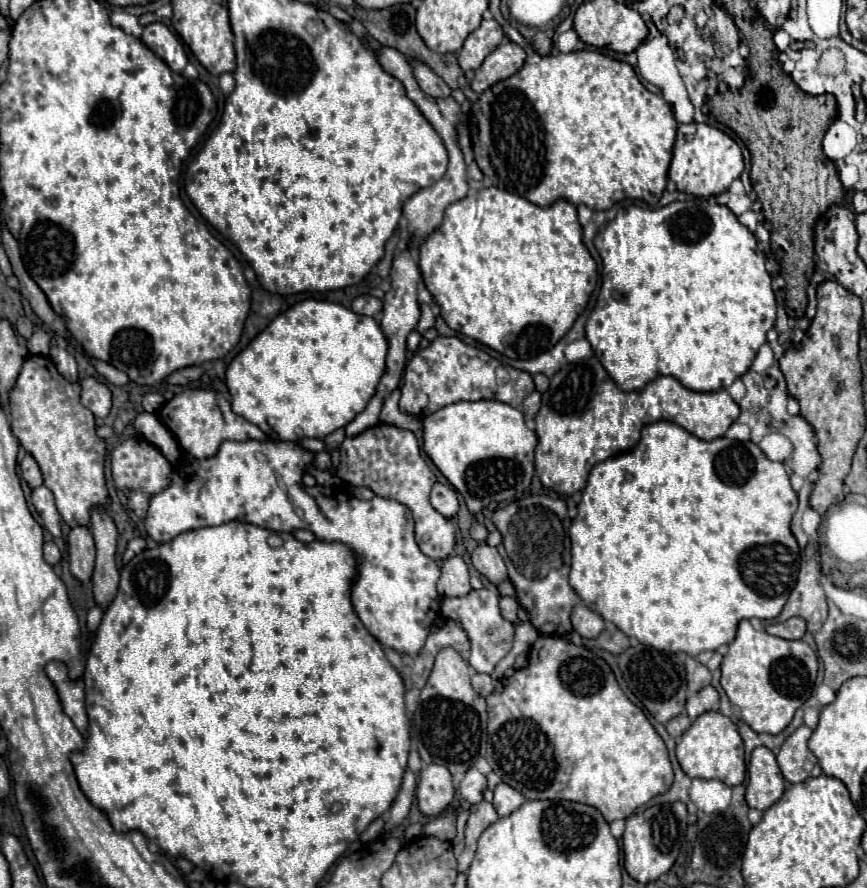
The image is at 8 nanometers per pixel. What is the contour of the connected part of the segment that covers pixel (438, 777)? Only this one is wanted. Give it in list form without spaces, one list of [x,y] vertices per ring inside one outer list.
[[[424,765],[416,785],[418,811],[426,817],[438,815],[454,799],[454,781],[444,765]]]

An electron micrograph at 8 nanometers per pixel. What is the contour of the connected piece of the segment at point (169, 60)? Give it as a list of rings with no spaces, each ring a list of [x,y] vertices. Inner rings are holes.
[[[150,23],[144,27],[142,33],[142,41],[158,55],[162,57],[162,61],[166,61],[166,65],[176,71],[182,73],[188,59],[184,53],[182,43],[170,33],[170,29],[164,23]]]

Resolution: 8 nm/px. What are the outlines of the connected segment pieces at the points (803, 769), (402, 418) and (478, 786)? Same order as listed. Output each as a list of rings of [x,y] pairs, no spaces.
[[[802,725],[798,727],[780,747],[776,759],[780,765],[780,771],[784,775],[786,781],[790,783],[800,783],[808,777],[814,775],[814,767],[816,767],[816,777],[822,773],[818,761],[814,763],[814,755],[808,749],[808,739],[812,735],[812,729]]]
[[[394,391],[386,401],[384,401],[384,407],[382,407],[382,413],[380,413],[380,421],[382,423],[388,423],[388,425],[394,425],[394,427],[400,427],[400,429],[408,429],[408,431],[418,431],[422,429],[422,421],[414,415],[408,415],[408,413],[402,413],[400,407],[398,407],[398,391]]]
[[[470,767],[464,775],[464,779],[460,781],[462,797],[468,803],[478,803],[478,801],[482,801],[484,789],[486,789],[486,777],[476,767]]]

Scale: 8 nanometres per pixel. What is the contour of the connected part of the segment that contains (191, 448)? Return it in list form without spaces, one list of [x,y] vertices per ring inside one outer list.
[[[184,389],[182,393],[174,395],[174,399],[158,409],[158,419],[174,433],[180,447],[196,459],[214,455],[218,451],[218,445],[226,439],[264,439],[264,433],[256,425],[248,423],[244,417],[236,415],[226,399],[222,399],[216,391],[206,389]]]

